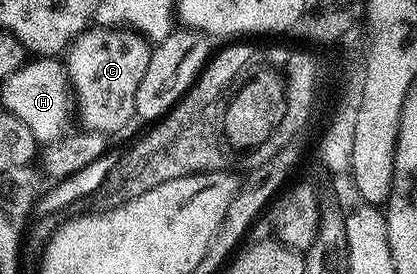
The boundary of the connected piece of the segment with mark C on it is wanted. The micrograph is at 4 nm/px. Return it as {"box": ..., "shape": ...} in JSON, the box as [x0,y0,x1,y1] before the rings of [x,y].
{"box":[66,27,153,135],"shape":[[[93,27],[79,33],[66,50],[66,74],[74,109],[80,112],[80,121],[90,133],[113,135],[128,120],[136,117],[138,83],[150,64],[153,46],[148,37],[132,27]]]}

